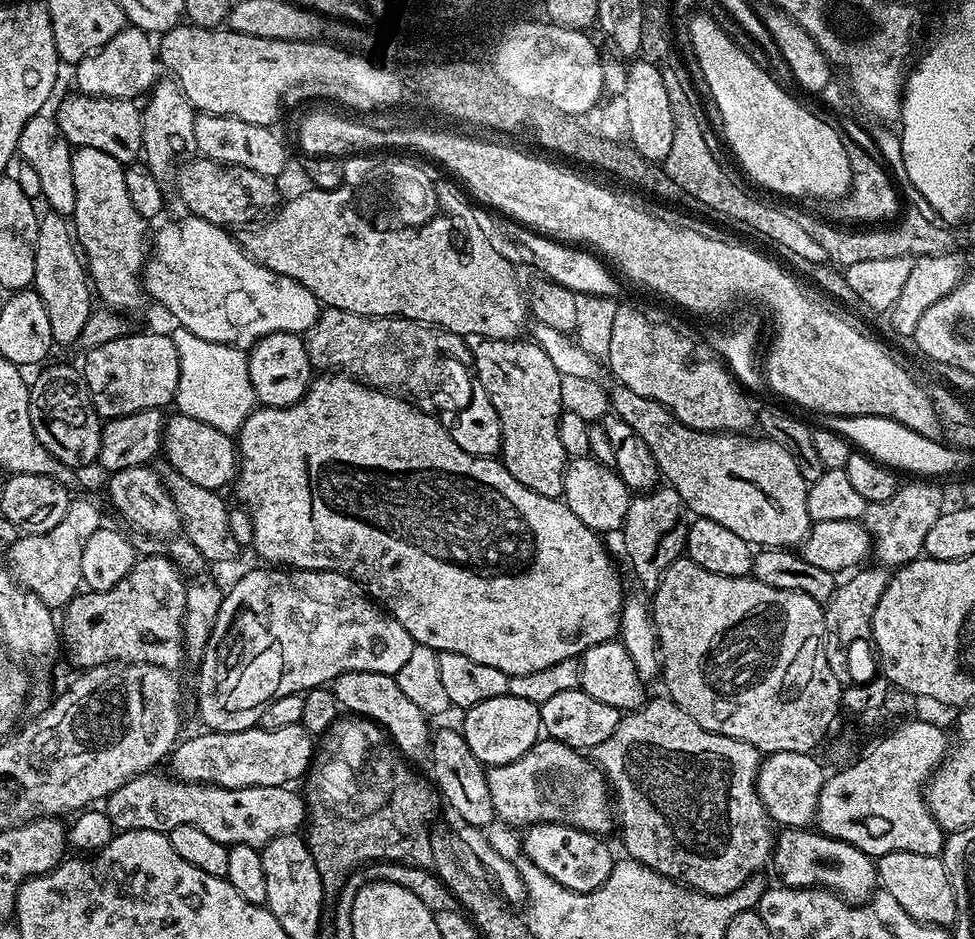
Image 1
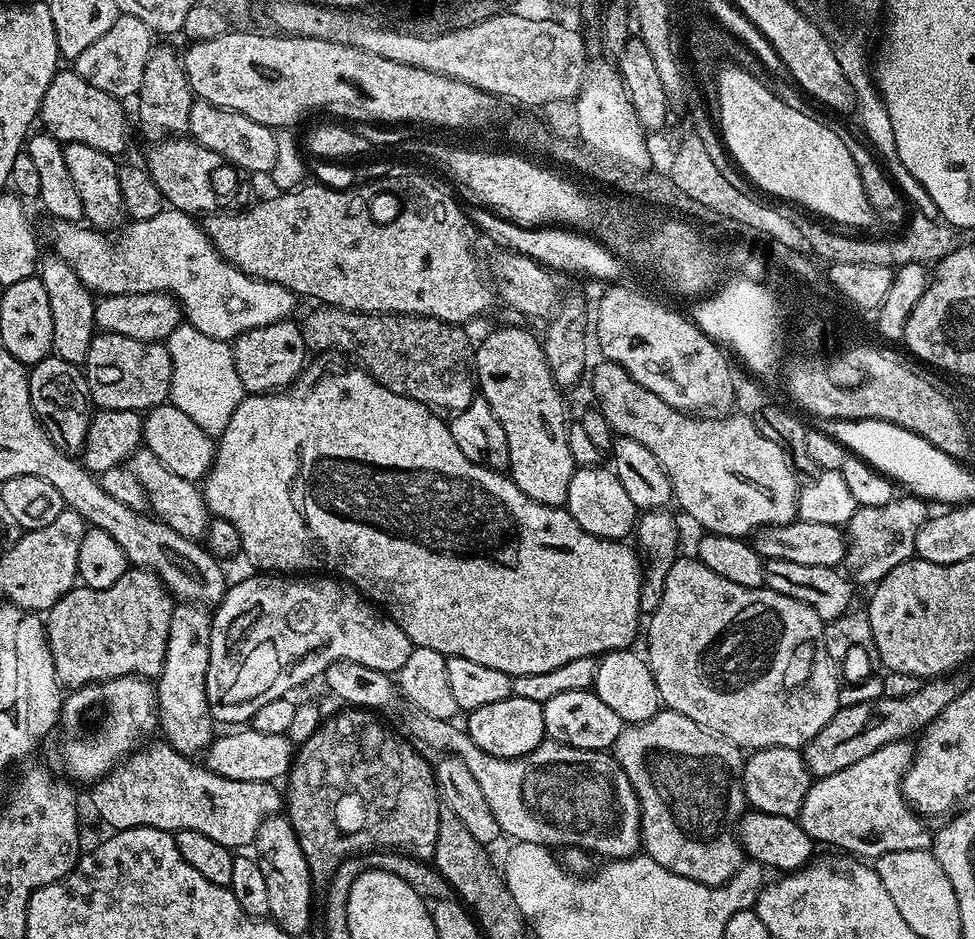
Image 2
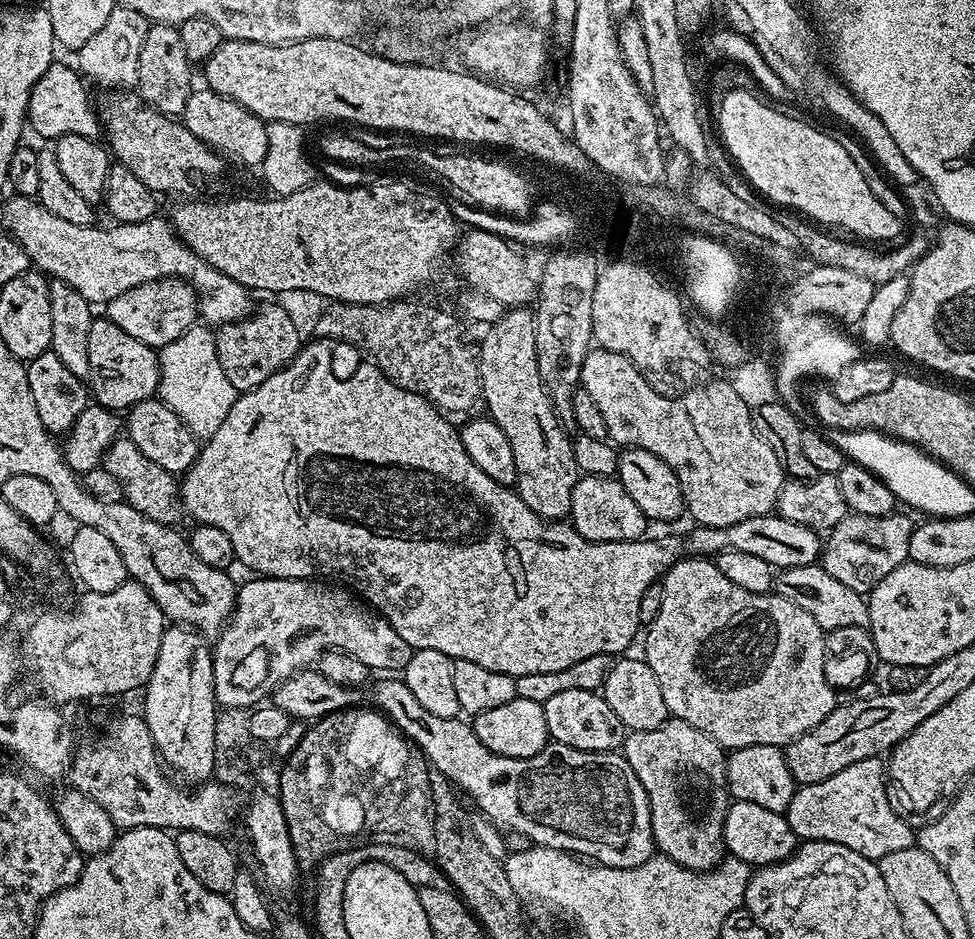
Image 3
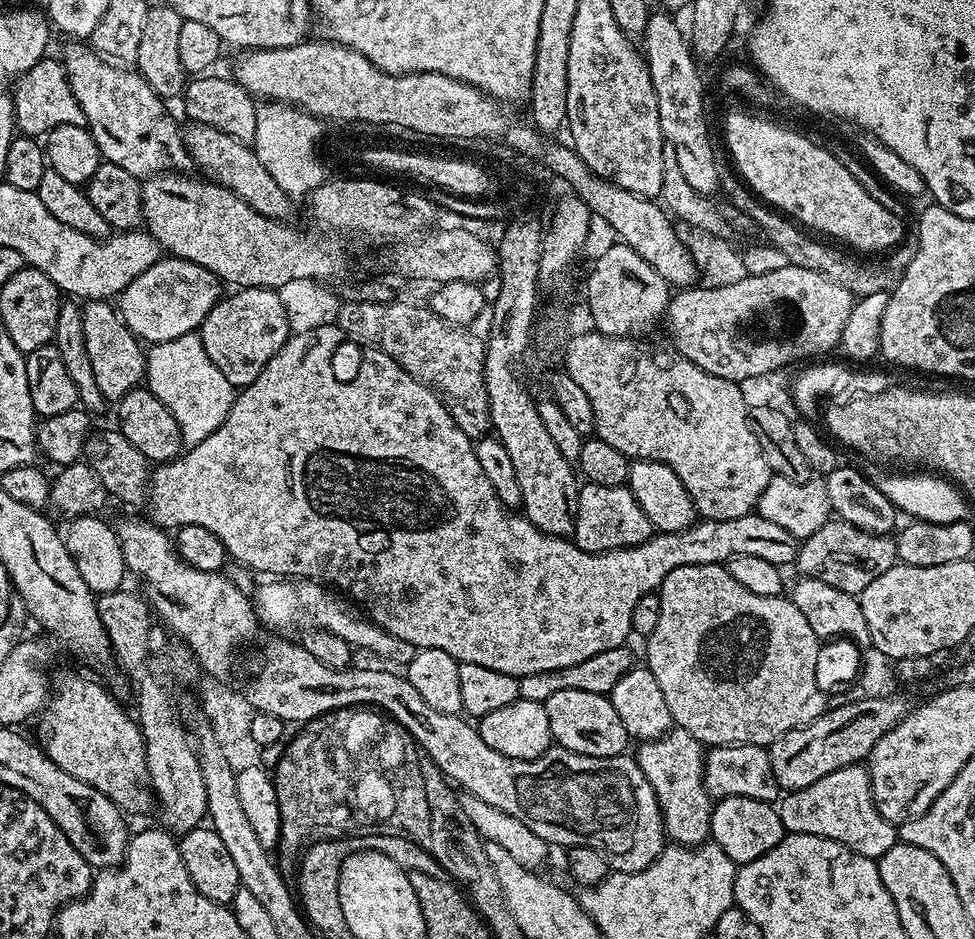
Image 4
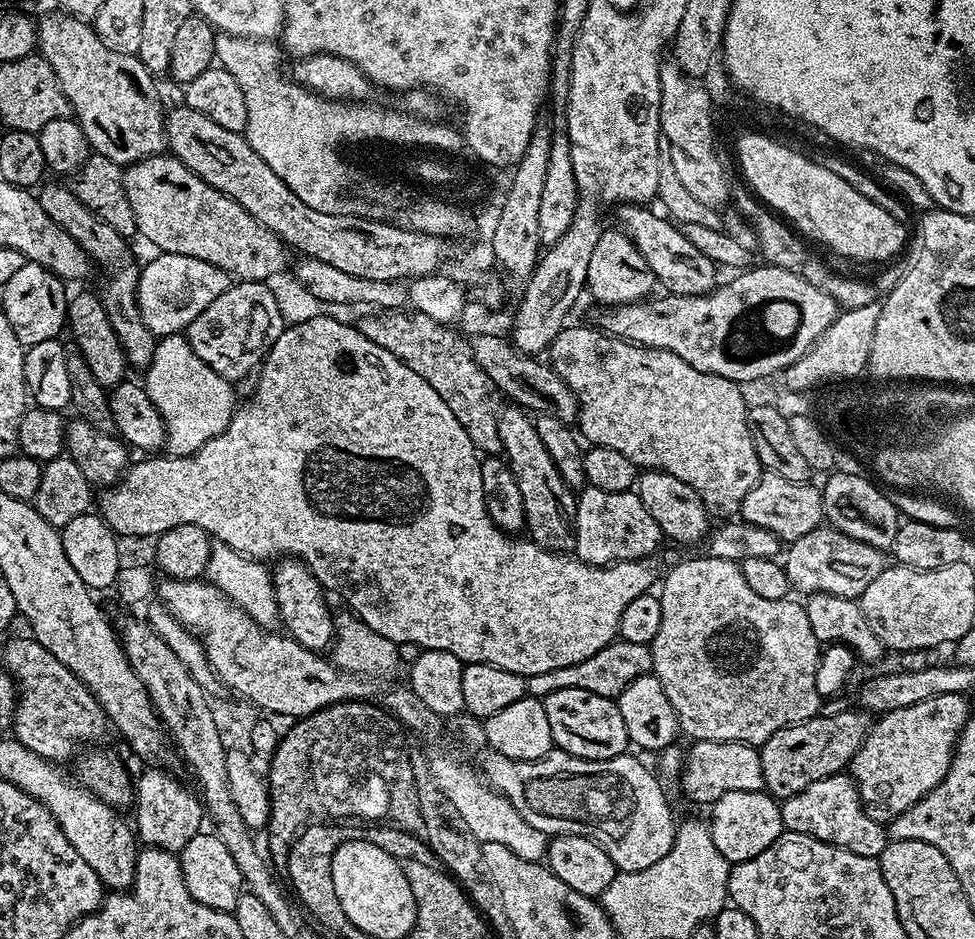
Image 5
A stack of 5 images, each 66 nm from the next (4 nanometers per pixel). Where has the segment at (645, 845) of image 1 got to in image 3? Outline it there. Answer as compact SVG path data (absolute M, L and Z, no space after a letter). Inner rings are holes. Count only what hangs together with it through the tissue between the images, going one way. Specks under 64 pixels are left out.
M670 718L658 730L628 732L622 745L622 754L626 758L626 762L630 762L630 770L634 770L634 774L638 774L638 782L642 782L642 790L646 790L646 798L650 802L650 826L652 827L654 842L656 843L659 855L668 856L674 862L678 862L695 872L709 872L711 868L715 868L726 855L726 821L730 797L728 795L728 779L726 777L725 749L720 747L717 740L710 739L705 732L690 726L685 720Z

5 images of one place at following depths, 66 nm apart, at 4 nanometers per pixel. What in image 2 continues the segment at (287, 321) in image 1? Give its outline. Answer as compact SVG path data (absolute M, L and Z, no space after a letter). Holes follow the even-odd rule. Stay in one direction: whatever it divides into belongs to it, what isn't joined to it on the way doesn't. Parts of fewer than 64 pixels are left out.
M168 206L163 212L154 214L154 218L132 220L123 230L109 234L80 222L52 218L47 221L48 240L52 243L51 251L64 259L66 266L70 266L70 270L82 278L84 285L93 294L105 297L147 292L167 293L179 301L183 319L210 338L232 342L246 330L287 320L293 315L292 311L298 303L296 293L274 282L255 280L238 270L229 260L222 258L220 251L210 242L207 231L201 225L199 228L192 220L195 219L189 213Z

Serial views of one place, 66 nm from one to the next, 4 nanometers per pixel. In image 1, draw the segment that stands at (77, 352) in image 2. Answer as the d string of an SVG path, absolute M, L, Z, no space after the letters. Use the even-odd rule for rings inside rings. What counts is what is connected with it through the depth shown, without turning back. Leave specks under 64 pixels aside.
M51 210L39 217L38 242L34 246L34 290L46 302L53 345L75 345L94 309L94 289L89 281L85 261L74 239L74 228L65 217Z

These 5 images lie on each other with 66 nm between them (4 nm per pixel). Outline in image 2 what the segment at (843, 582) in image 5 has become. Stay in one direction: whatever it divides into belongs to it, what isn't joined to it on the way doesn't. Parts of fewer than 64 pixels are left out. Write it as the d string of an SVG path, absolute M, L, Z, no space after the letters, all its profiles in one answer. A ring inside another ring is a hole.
M911 494L897 495L895 500L886 502L886 506L857 507L854 518L850 518L846 526L848 551L844 554L843 567L847 575L857 585L874 586L883 576L890 574L894 566L913 559L914 538L918 538L918 530L928 521L928 508L924 500Z

